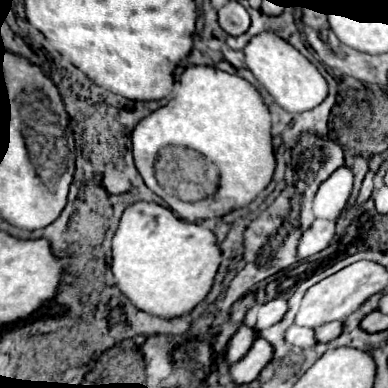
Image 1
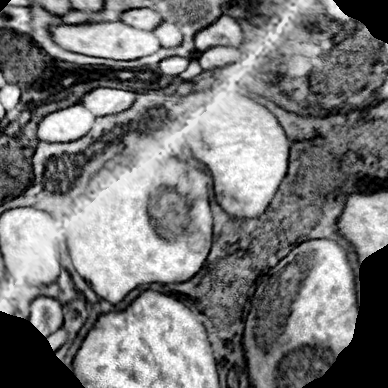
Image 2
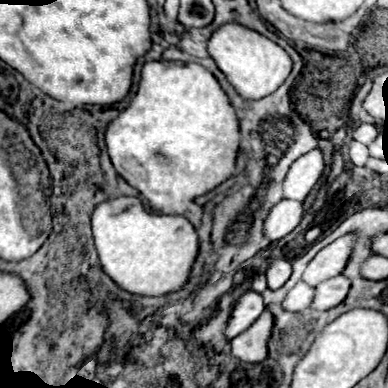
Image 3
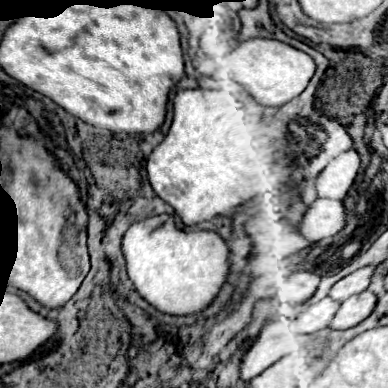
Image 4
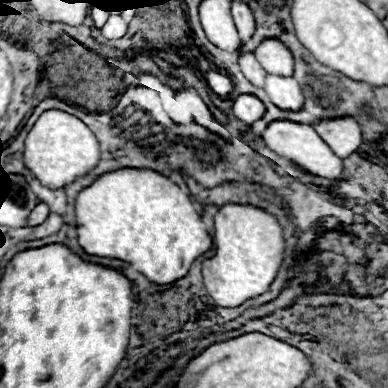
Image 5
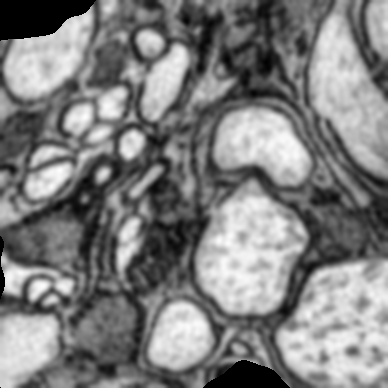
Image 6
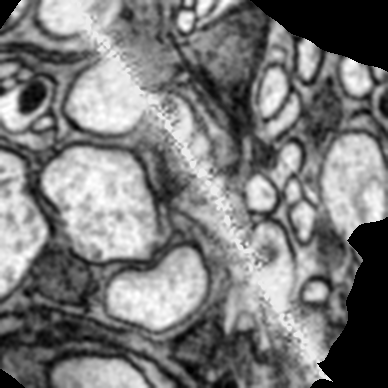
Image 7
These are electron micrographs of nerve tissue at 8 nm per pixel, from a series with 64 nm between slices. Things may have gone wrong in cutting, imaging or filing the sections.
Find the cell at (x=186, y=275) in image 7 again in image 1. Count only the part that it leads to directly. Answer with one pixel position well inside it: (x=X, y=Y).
(x=165, y=266)

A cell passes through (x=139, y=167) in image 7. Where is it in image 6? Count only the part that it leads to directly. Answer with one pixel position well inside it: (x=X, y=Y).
(x=243, y=259)

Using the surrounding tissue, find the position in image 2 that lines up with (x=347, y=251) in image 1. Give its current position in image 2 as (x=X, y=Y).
(x=68, y=68)

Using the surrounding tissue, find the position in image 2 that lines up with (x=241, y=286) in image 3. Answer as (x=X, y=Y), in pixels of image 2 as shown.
(x=210, y=83)

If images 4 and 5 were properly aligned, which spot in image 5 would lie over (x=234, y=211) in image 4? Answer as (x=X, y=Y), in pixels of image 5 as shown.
(x=193, y=192)

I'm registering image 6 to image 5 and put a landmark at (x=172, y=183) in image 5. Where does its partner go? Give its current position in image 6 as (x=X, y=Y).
(x=196, y=228)

